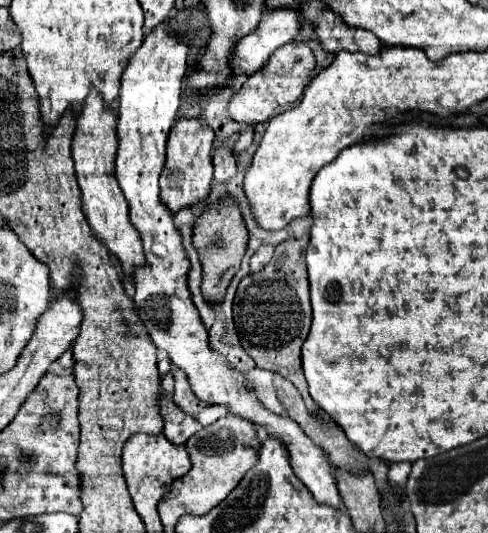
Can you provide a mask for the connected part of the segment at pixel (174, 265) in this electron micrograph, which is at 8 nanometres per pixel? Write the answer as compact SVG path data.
M164 19L158 27L154 27L142 47L132 53L128 65L120 79L120 109L118 109L118 155L116 155L116 179L120 189L130 205L130 221L140 233L146 267L136 269L134 273L134 307L144 323L148 335L152 337L158 349L164 349L170 355L170 361L186 371L192 391L198 399L206 403L224 403L230 413L250 419L256 427L264 425L270 435L280 437L290 451L290 465L296 477L312 491L312 497L318 503L340 507L340 491L336 485L334 469L328 461L328 455L320 445L316 445L290 417L280 417L268 409L264 409L252 385L236 373L228 361L214 353L208 345L208 331L204 329L200 315L190 299L186 287L188 275L188 259L182 247L180 231L174 227L174 215L160 201L158 177L164 169L166 161L166 139L170 127L174 123L176 111L180 107L180 95L184 87L184 73L188 73L188 53L190 47L168 29L168 21Z

